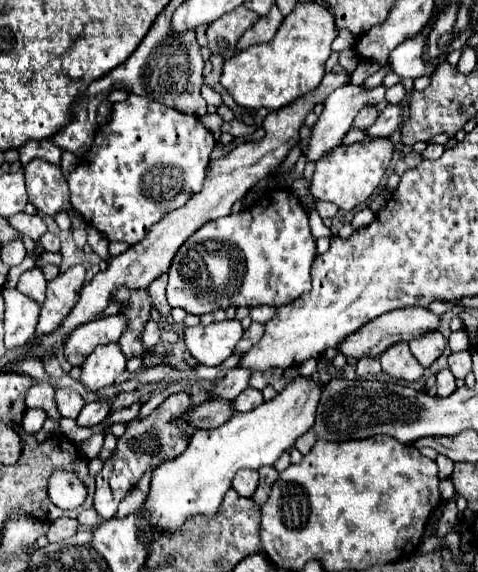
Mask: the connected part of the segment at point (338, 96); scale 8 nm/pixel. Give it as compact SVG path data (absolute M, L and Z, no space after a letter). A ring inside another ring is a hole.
M347 84L347 86L339 88L339 90L335 90L333 94L329 94L329 98L325 100L325 110L323 110L323 114L319 116L317 124L313 126L313 136L311 136L309 144L307 144L307 146L301 146L301 148L307 152L307 158L309 158L311 162L317 162L317 160L319 160L323 154L327 154L331 148L339 146L339 144L341 144L341 138L349 132L349 128L351 128L355 116L359 114L359 110L365 108L365 106L377 106L379 102L385 100L385 93L386 88L383 84L371 88L371 90L365 90L365 88L361 88L361 86Z

